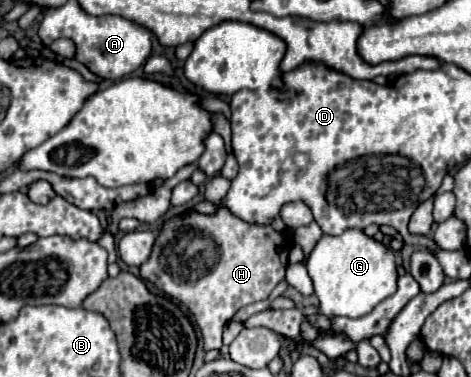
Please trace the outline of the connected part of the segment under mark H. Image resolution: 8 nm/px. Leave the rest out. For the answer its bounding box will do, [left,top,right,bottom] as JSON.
[140,209,290,349]

